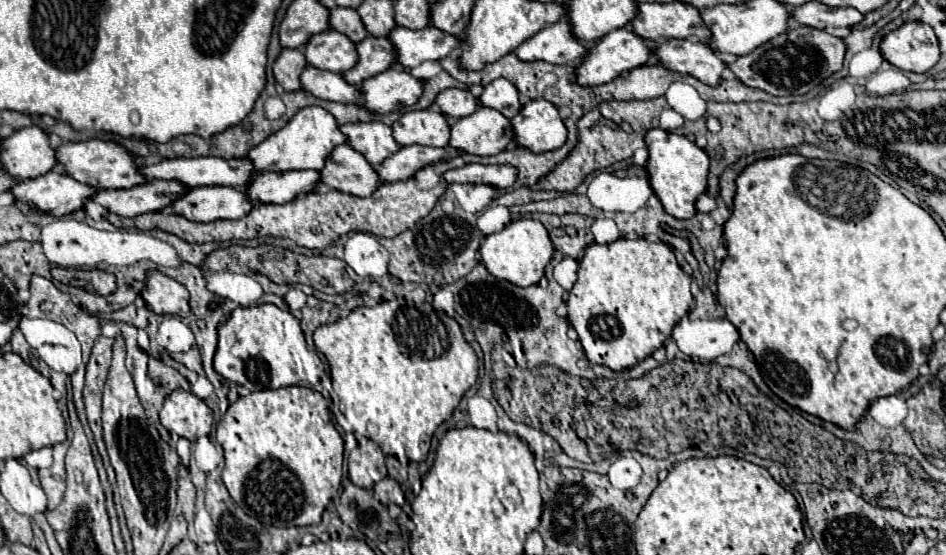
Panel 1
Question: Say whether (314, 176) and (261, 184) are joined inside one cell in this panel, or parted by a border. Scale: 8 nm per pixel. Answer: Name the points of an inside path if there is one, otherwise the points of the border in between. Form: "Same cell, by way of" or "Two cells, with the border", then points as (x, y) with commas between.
Same cell, by way of (287, 184)

